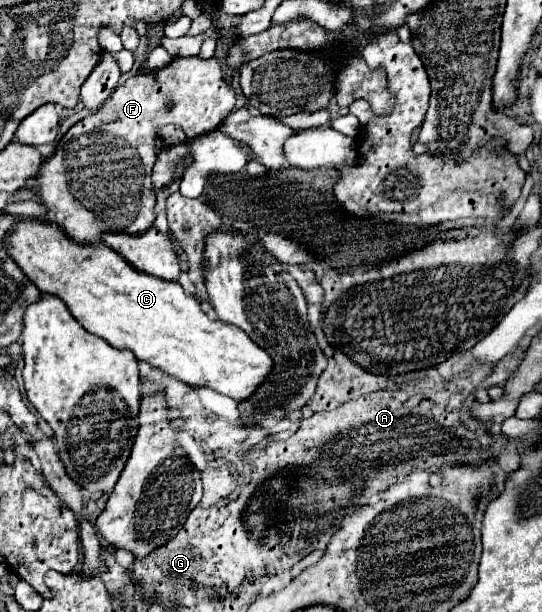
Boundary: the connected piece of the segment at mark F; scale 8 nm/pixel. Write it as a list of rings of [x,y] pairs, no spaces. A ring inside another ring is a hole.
[[[198,56],[174,58],[168,66],[154,72],[138,72],[128,78],[122,86],[118,86],[112,98],[94,114],[94,118],[86,116],[78,124],[74,124],[56,144],[52,156],[42,160],[38,174],[34,180],[38,182],[30,190],[40,196],[46,206],[46,216],[50,222],[56,222],[60,228],[70,234],[76,242],[100,242],[102,232],[126,232],[126,234],[142,234],[154,222],[154,204],[156,196],[152,190],[150,174],[156,162],[156,140],[158,128],[166,124],[176,124],[184,130],[184,134],[192,140],[202,134],[208,134],[220,126],[220,122],[234,110],[236,98],[234,88],[226,82],[222,64],[216,56],[204,60]],[[166,100],[174,102],[172,112],[164,108]]]

